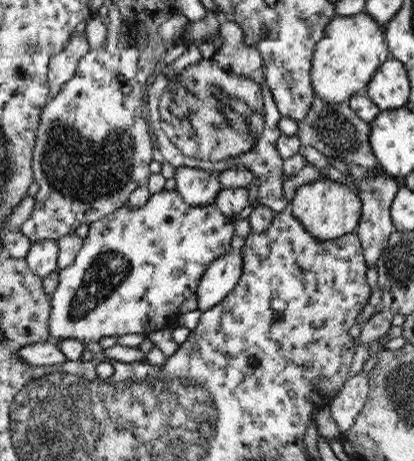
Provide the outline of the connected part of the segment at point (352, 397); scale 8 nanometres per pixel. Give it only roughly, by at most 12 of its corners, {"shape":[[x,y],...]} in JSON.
{"shape":[[360,371],[333,398],[331,414],[344,434],[369,400]]}

